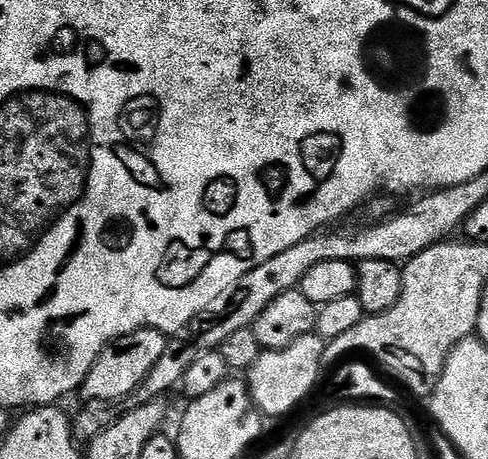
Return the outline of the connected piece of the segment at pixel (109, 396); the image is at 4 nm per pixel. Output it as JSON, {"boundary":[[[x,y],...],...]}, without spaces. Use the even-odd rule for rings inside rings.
{"boundary":[[[137,329],[125,337],[117,337],[111,343],[101,349],[97,361],[93,361],[93,369],[85,377],[81,388],[82,398],[88,403],[101,401],[112,405],[122,404],[130,398],[132,392],[147,380],[152,367],[161,361],[161,357],[166,353],[169,346],[168,336],[157,329]]]}

